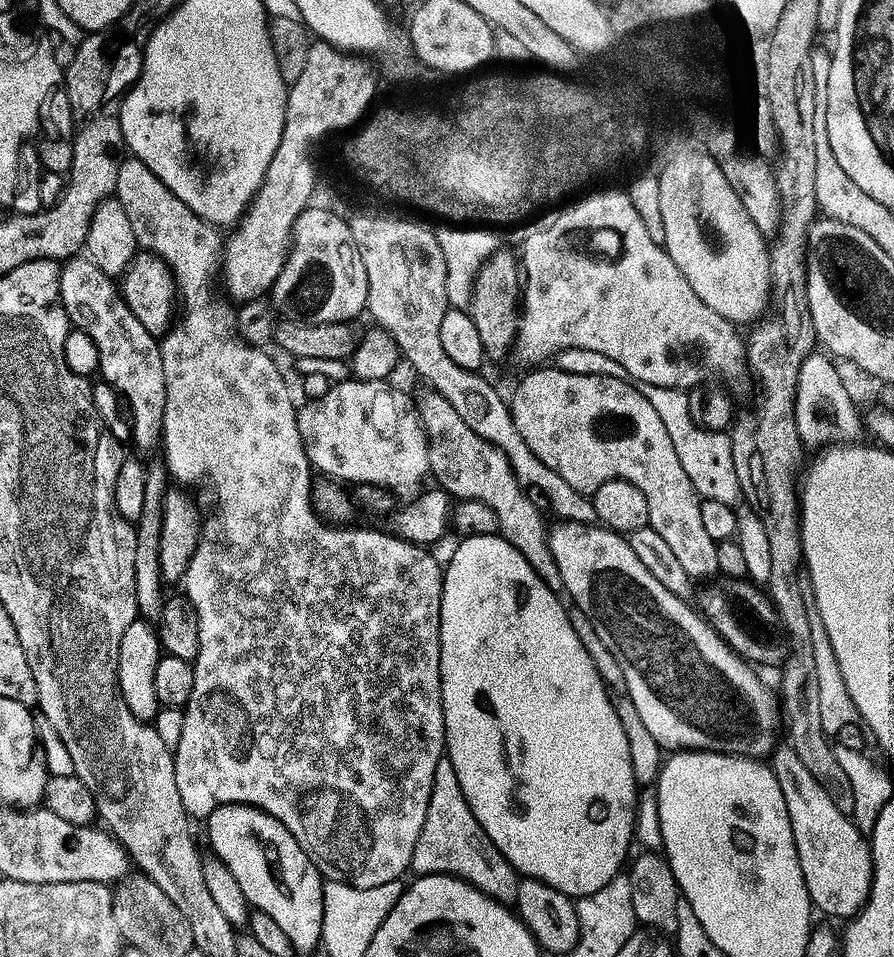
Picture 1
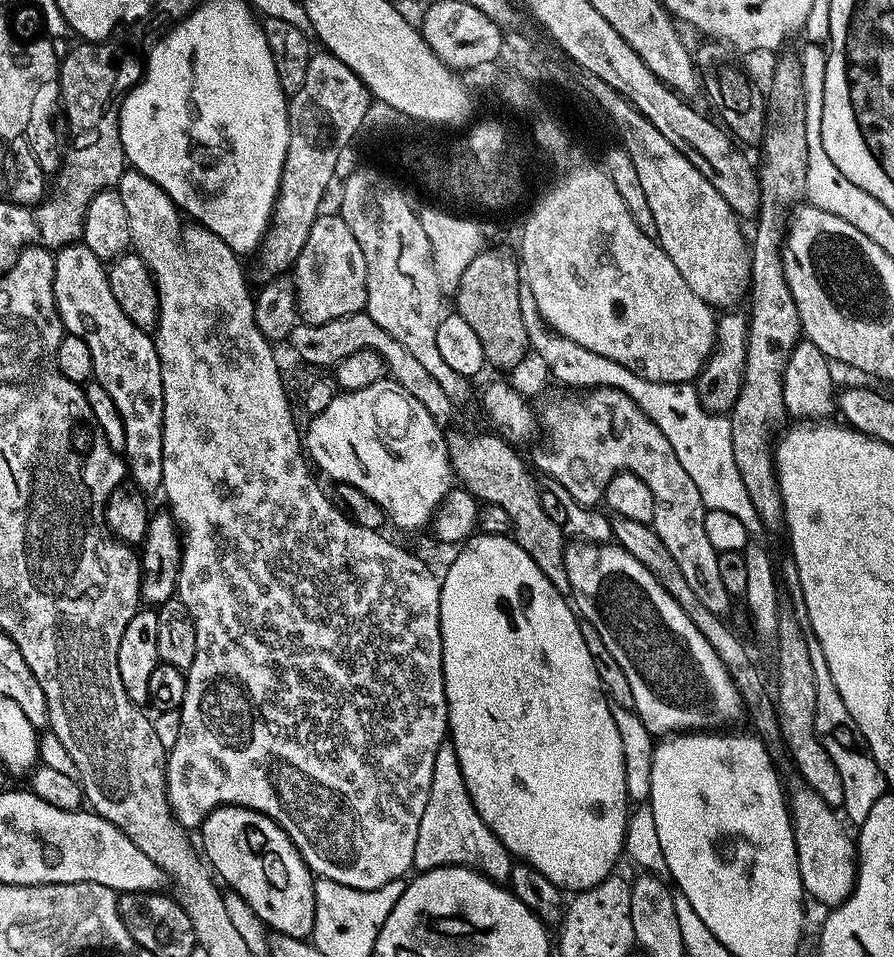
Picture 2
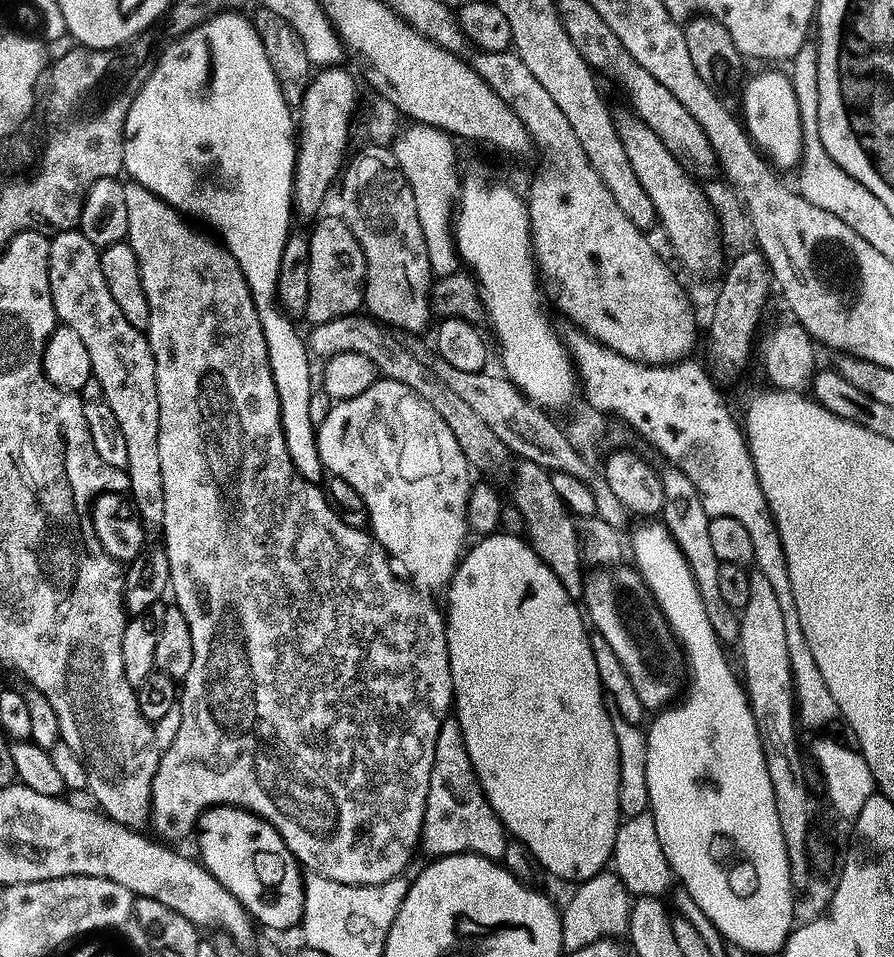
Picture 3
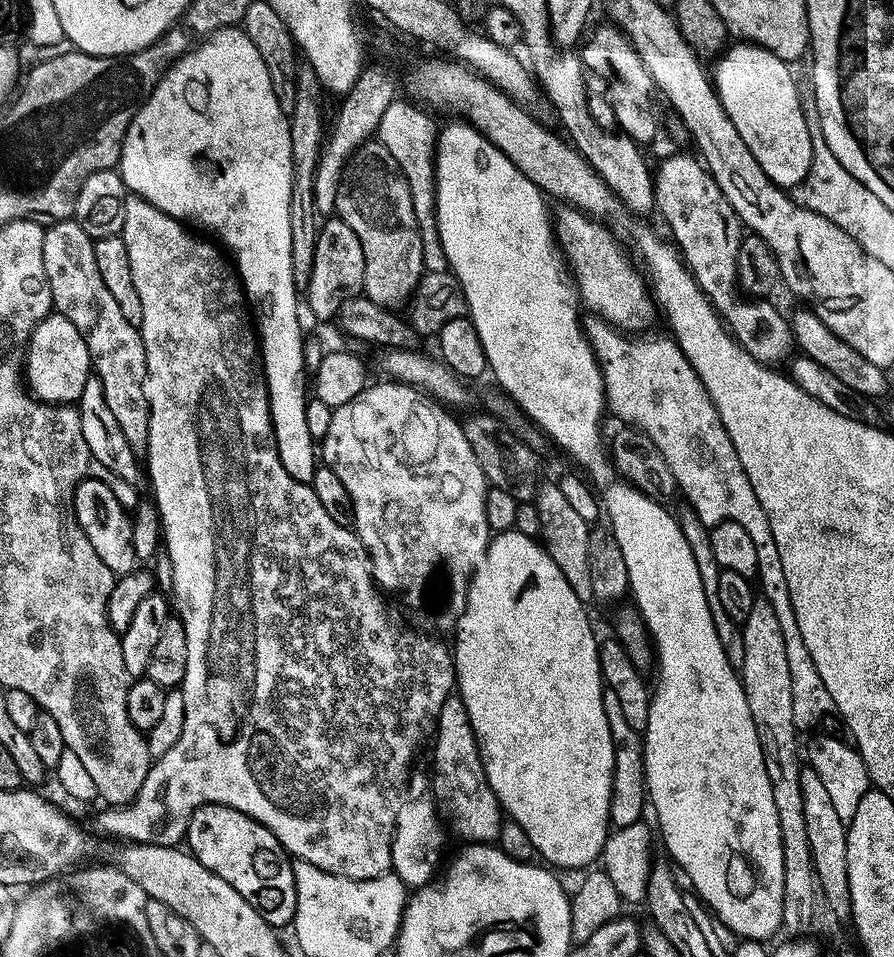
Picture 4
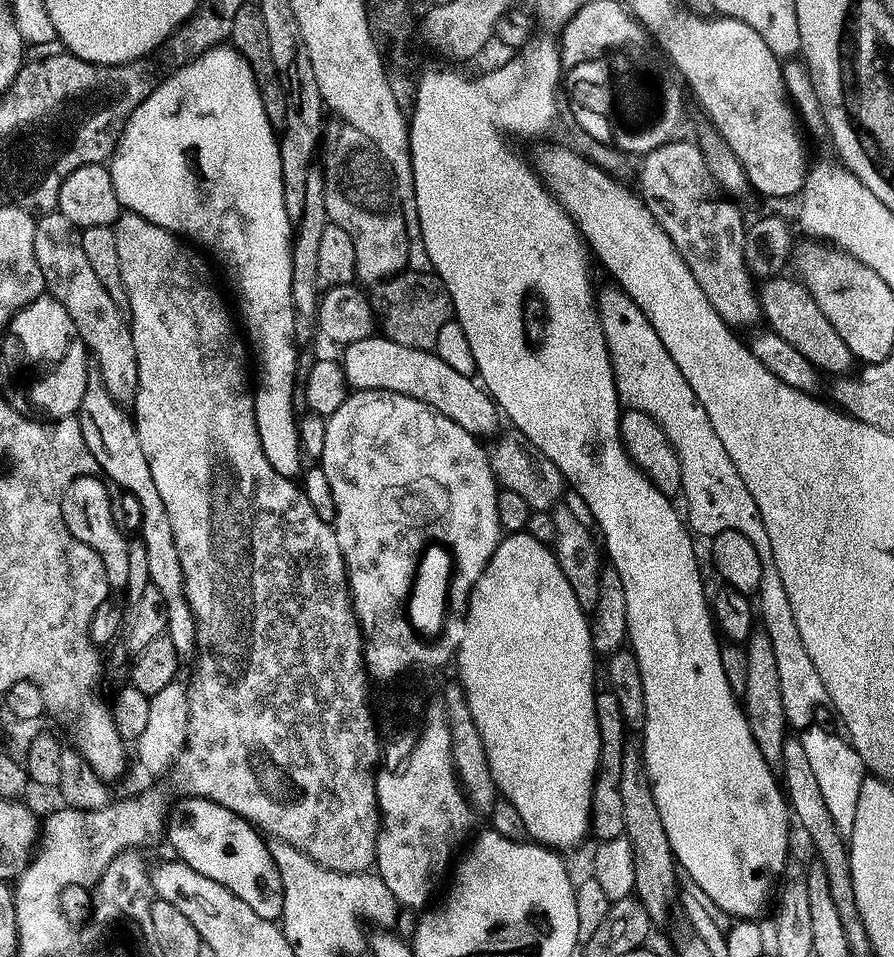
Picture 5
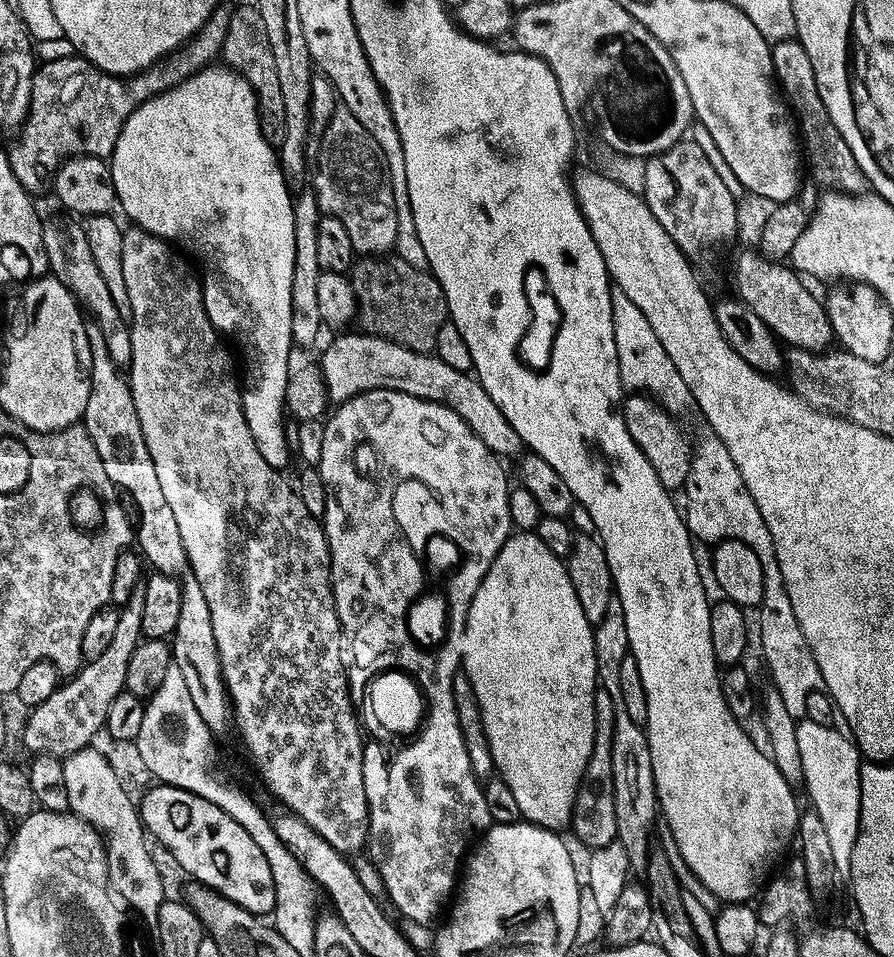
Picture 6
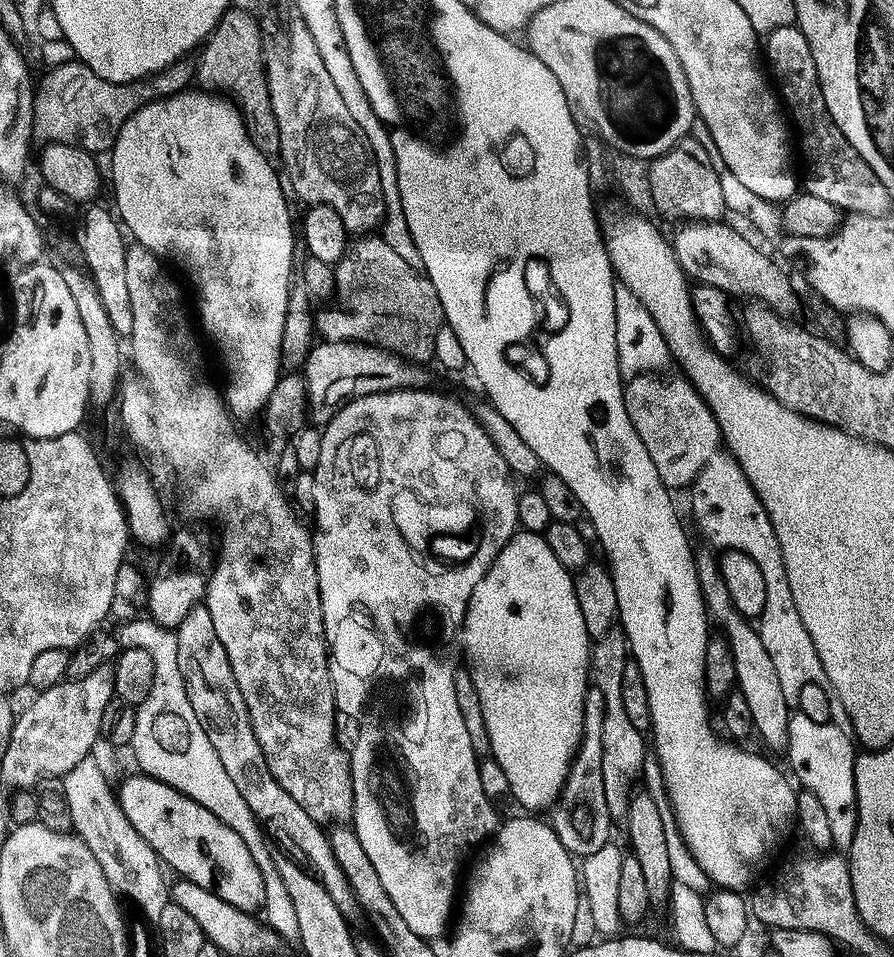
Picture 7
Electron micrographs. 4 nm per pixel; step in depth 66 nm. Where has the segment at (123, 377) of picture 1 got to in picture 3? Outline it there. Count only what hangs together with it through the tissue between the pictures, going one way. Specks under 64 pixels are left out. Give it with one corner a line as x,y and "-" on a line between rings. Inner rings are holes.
78,228
55,233
49,241
50,258
48,273
50,288
57,319
65,326
74,330
86,345
90,355
93,379
102,386
104,400
110,406
111,413
118,421
119,430
125,439
126,462
124,469
130,499
136,514
143,523
147,535
159,535
164,529
165,494
162,489
161,458
158,457
159,405
156,388
156,363
150,350
148,337
141,330
126,321
122,310
115,304
107,289
106,280
102,275
99,248
90,242

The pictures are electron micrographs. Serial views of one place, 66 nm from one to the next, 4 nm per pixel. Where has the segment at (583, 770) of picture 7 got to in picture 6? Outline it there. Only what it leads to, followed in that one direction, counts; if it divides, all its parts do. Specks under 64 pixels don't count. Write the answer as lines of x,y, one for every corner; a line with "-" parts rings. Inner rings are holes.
597,687
596,697
594,698
594,714
596,715
594,754
584,771
583,794
576,797
576,805
572,808
572,819
570,821
571,831
576,831
577,838
588,847
588,850
595,850
613,843
616,840
616,831
618,830
618,818
614,816
614,798
610,794
598,796
602,792
601,780
607,781
612,775
609,758
612,735
614,734
614,710
616,705
617,701
610,698
610,694
605,688

